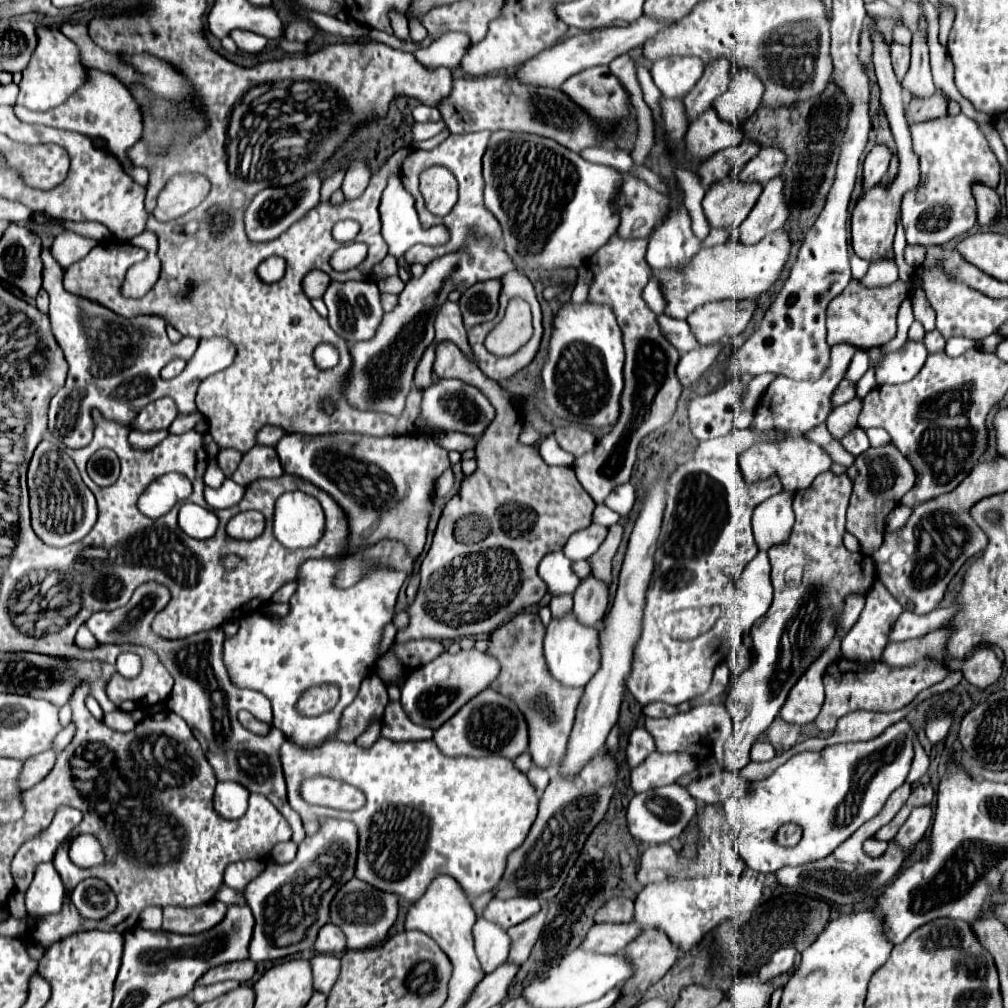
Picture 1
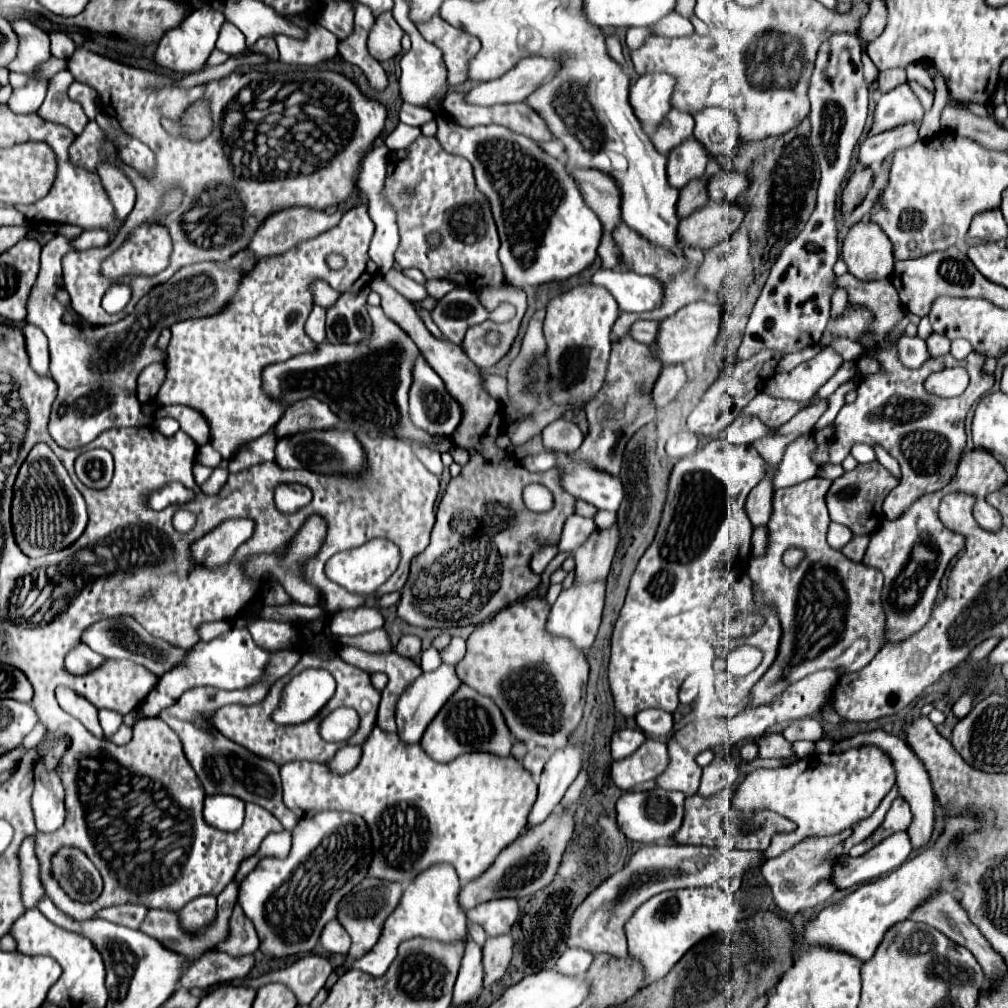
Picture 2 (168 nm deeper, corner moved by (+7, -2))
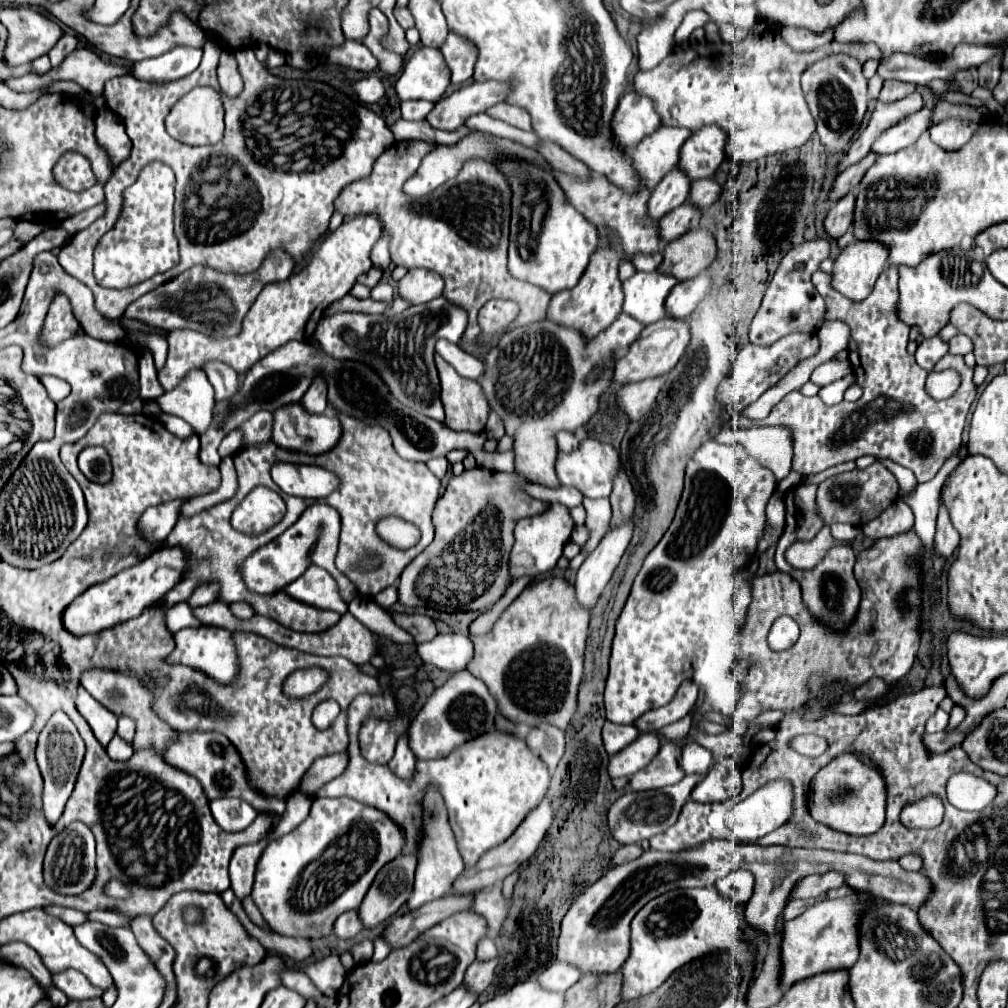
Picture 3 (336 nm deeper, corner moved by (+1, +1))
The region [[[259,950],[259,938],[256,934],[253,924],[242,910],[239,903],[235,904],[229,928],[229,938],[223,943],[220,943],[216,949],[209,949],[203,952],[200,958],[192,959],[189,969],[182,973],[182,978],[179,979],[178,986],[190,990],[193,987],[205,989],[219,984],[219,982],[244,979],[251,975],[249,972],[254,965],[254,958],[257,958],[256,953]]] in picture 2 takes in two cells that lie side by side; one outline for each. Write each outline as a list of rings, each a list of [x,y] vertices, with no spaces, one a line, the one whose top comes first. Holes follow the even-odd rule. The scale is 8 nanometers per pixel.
[[[239,903],[235,904],[229,928],[229,938],[220,943],[217,950],[232,956],[256,954],[259,950],[259,938],[253,924],[242,910]]]
[[[209,949],[200,958],[192,959],[189,969],[182,973],[178,986],[190,990],[193,987],[205,989],[219,982],[244,979],[254,965],[256,954],[232,956],[224,951]]]

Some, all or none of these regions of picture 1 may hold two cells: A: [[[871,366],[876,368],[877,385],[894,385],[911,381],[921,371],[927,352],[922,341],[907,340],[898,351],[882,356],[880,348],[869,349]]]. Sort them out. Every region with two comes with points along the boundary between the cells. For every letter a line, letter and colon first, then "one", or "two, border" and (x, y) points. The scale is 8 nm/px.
A: one

